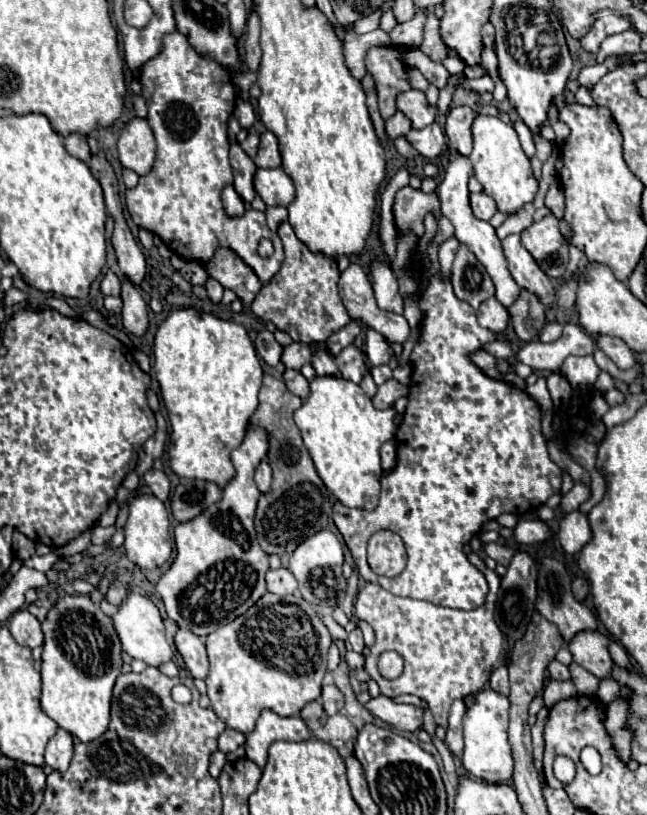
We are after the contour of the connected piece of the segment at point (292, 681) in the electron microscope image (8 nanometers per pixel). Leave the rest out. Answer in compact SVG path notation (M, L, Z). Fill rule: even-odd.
M266 593L244 615L206 637L210 659L210 673L206 677L208 697L226 727L248 735L254 731L256 719L264 709L290 717L320 697L326 653L332 639L322 621L316 617L314 625L308 615L314 615L312 603L306 603L302 597L290 595L288 599Z

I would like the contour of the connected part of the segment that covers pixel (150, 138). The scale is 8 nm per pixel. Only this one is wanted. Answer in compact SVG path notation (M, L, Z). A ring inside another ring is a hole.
M140 117L128 121L118 139L120 163L136 171L138 175L146 175L146 171L150 171L154 163L154 153L156 153L156 139L148 121Z

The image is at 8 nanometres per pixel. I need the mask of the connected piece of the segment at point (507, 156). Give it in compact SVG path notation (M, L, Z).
M478 115L472 123L472 137L474 137L474 149L470 153L470 163L474 167L476 179L482 183L484 193L496 201L500 213L516 215L526 203L534 201L538 193L538 181L532 173L528 157L520 147L514 127L502 123L498 117Z

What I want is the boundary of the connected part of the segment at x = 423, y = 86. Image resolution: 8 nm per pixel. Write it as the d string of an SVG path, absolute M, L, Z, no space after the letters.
M412 67L412 69L410 69L410 85L412 85L412 89L426 91L430 83L424 79L424 75L422 75L422 73L420 73L416 67Z

